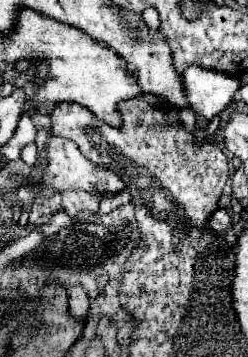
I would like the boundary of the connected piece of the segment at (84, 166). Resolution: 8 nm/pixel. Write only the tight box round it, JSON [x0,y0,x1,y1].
[38,139,126,195]

